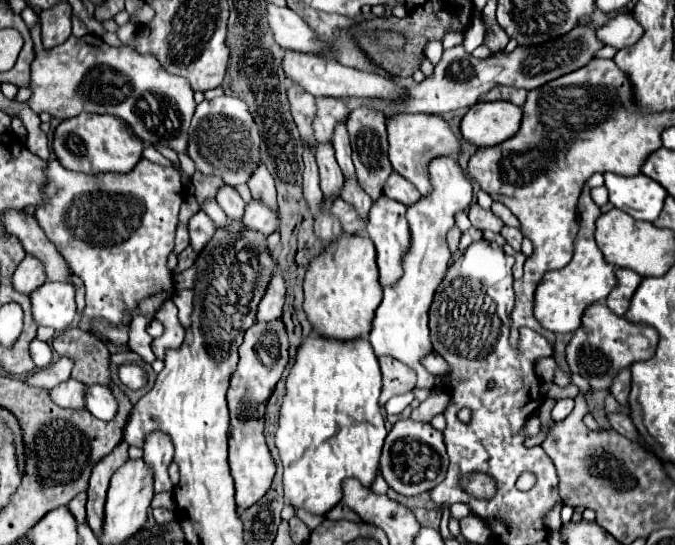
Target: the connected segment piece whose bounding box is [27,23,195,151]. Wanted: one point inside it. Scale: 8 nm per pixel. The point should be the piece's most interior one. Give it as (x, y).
(76, 76)

